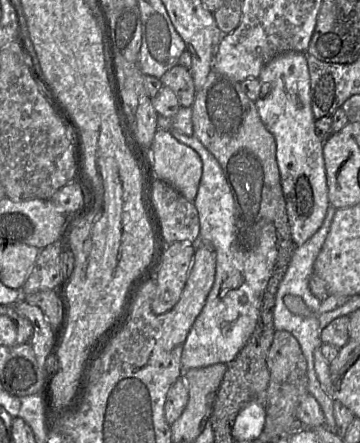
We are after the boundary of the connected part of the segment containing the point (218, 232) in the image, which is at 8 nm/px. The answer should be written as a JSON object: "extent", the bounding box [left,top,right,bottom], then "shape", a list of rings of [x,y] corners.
{"extent":[157,116,278,371],"shape":[[[158,116],[157,129],[169,131],[180,143],[193,149],[202,161],[202,176],[193,201],[200,222],[197,243],[209,243],[216,255],[213,286],[185,339],[181,353],[182,369],[187,371],[217,363],[229,364],[256,327],[262,297],[278,259],[276,228],[273,223],[267,223],[253,249],[239,247],[235,231],[234,199],[218,161],[194,135],[187,136],[174,129],[172,118]]]}

